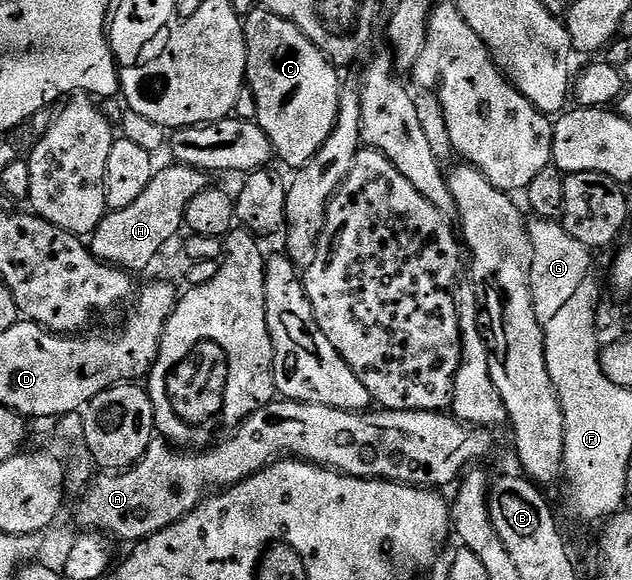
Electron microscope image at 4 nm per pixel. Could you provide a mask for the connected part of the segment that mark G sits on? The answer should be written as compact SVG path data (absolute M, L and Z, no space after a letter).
M537 218L528 228L533 247L533 271L530 276L533 307L538 321L544 325L568 303L573 292L591 274L593 254L586 245L568 235L561 222L557 220Z

